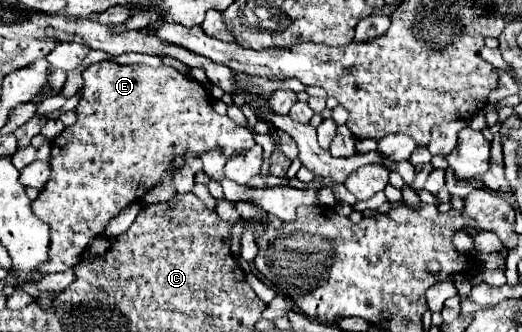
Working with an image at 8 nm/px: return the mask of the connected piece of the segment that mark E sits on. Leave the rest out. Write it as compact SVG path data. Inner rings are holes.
M104 60L88 66L82 78L84 90L80 104L76 106L78 120L52 142L52 176L46 188L32 202L34 214L50 226L50 248L48 260L40 268L42 276L70 270L80 260L88 242L104 232L116 212L126 208L130 202L140 200L166 176L174 178L180 172L180 168L172 166L176 156L186 156L188 152L200 156L218 148L230 160L256 144L250 128L232 122L228 116L216 114L210 92L200 82L188 80L186 74L176 68L150 68L142 64L122 66Z

